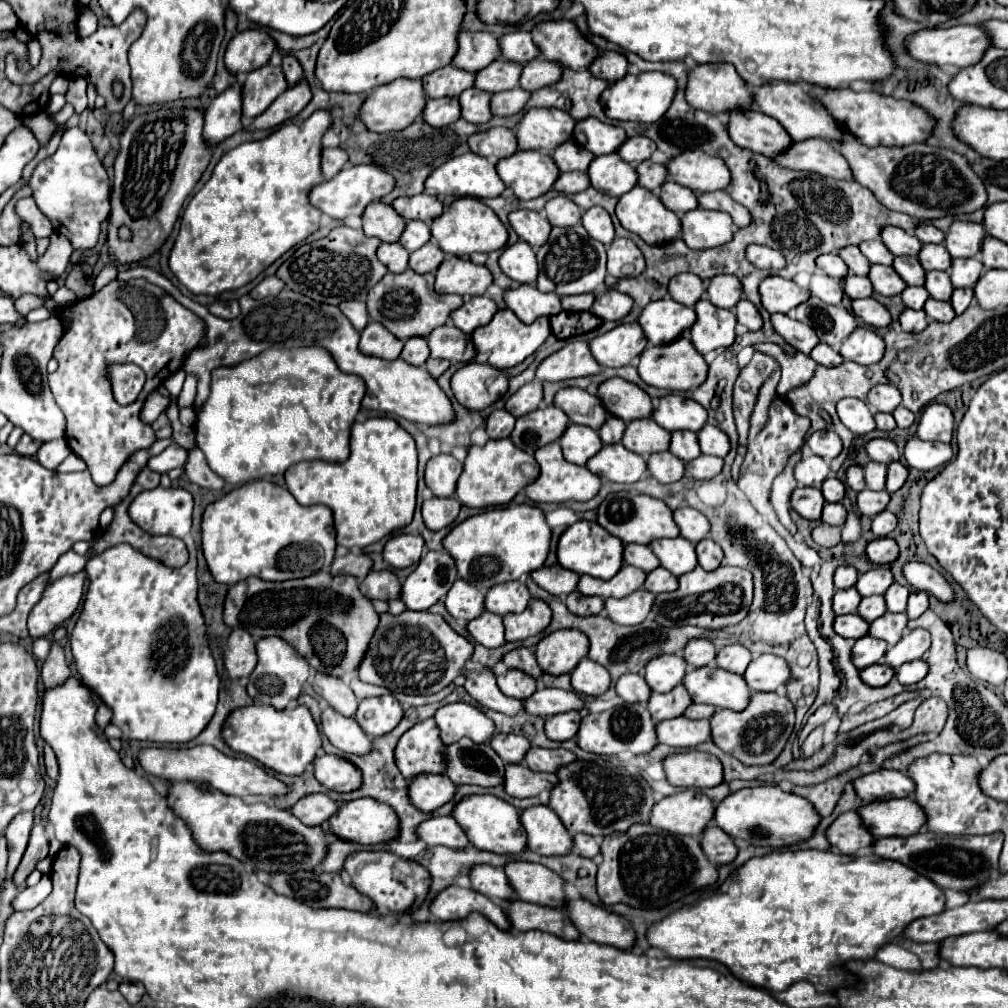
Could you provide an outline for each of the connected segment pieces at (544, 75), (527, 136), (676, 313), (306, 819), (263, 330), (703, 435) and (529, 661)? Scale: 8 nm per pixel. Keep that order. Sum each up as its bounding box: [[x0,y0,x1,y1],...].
[[519,58,561,92],[517,108,575,152],[639,298,695,344],[289,794,337,826],[183,288,453,426],[697,424,729,458],[501,646,543,678]]

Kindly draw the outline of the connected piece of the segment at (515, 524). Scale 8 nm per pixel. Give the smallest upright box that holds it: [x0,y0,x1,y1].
[443,504,551,594]

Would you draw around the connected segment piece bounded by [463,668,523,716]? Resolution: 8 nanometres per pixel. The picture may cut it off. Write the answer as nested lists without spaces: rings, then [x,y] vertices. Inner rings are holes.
[[[485,668],[483,672],[473,672],[473,670],[463,670],[465,676],[465,690],[483,706],[503,712],[503,714],[517,714],[523,708],[521,700],[505,696],[495,682],[495,674]]]

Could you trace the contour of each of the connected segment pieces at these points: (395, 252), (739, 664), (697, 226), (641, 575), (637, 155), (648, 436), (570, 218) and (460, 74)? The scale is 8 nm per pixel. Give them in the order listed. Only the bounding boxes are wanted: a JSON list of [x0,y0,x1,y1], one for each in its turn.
[[377,242,409,272],[715,644,751,674],[681,208,735,250],[577,564,645,598],[617,136,655,164],[621,418,671,456],[545,194,581,226],[421,66,475,98]]

